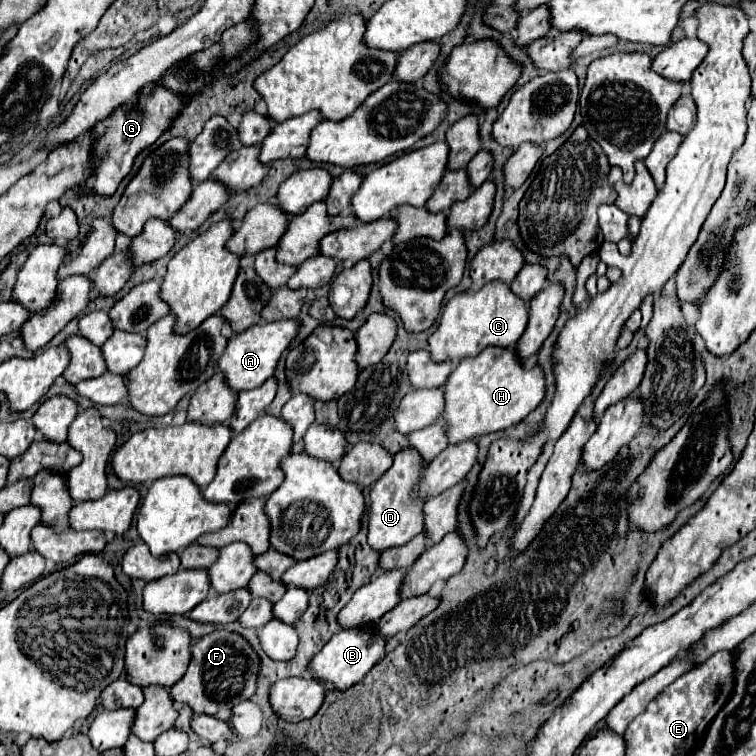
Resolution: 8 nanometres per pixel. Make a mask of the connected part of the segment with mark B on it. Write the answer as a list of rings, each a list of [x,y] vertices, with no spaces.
[[[369,627],[345,629],[345,631],[335,633],[329,639],[329,643],[311,659],[311,663],[307,665],[307,671],[315,681],[323,685],[329,683],[333,689],[345,691],[351,685],[359,683],[383,655],[385,655],[385,639],[377,637],[377,633],[373,633]]]

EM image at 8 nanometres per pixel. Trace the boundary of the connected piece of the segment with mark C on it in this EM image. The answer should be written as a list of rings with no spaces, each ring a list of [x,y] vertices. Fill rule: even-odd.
[[[493,281],[479,291],[465,291],[455,295],[441,317],[437,331],[429,337],[429,353],[435,363],[459,361],[465,357],[479,355],[485,347],[515,347],[527,327],[527,305],[515,301],[511,289]]]

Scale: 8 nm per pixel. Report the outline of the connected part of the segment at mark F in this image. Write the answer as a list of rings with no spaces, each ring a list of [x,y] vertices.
[[[219,627],[193,645],[189,669],[183,679],[169,689],[169,695],[175,703],[189,705],[195,715],[217,715],[217,711],[231,709],[235,703],[245,701],[255,693],[257,669],[259,657],[249,643],[241,635]]]

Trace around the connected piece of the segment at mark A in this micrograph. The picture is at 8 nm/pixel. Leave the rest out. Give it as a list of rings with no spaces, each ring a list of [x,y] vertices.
[[[259,321],[257,325],[235,333],[229,343],[225,353],[219,359],[219,371],[223,373],[223,381],[233,389],[233,391],[247,391],[247,389],[255,389],[259,387],[263,381],[267,381],[277,367],[277,361],[281,357],[281,353],[289,347],[291,339],[297,335],[299,329],[299,321]]]

